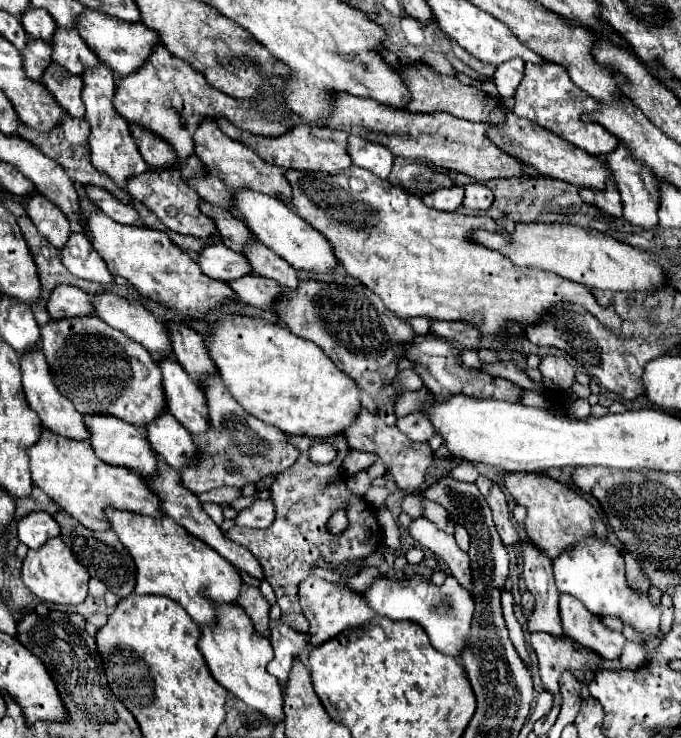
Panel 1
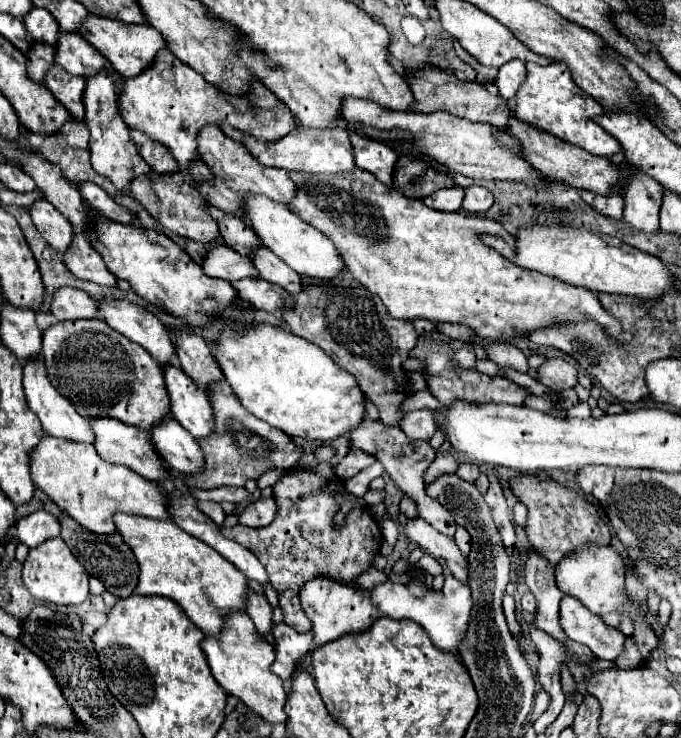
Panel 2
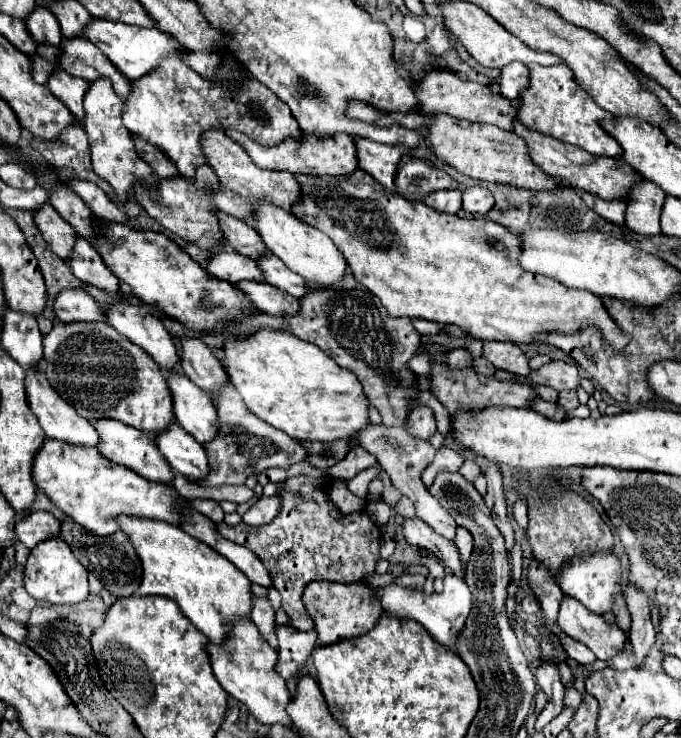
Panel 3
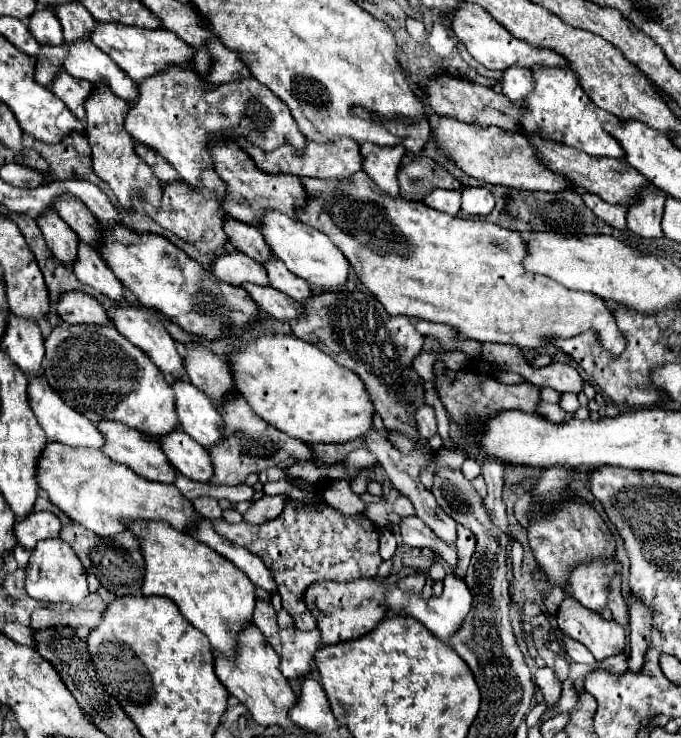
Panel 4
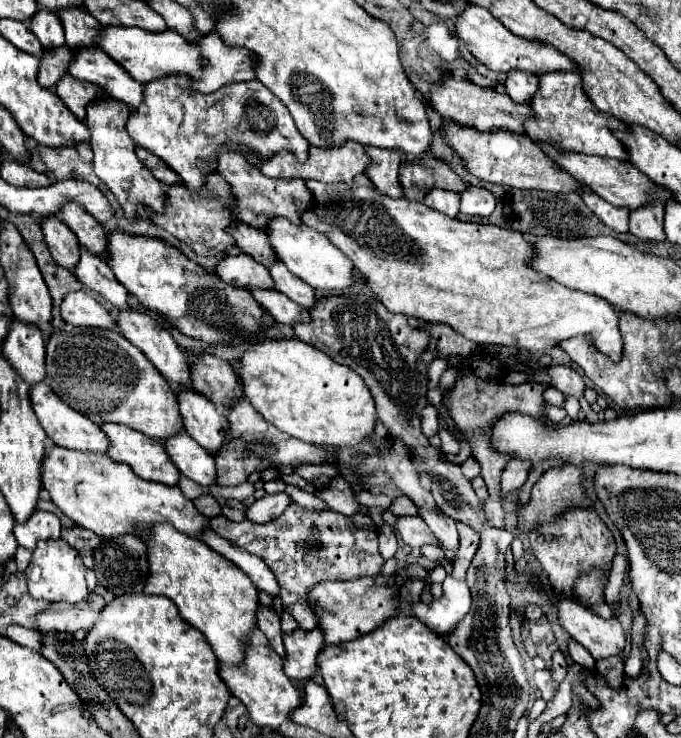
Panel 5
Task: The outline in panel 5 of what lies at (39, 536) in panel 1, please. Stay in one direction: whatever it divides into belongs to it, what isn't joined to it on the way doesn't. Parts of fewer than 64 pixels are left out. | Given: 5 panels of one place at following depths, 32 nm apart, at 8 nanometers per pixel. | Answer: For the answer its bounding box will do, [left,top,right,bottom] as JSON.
[14,512,60,550]

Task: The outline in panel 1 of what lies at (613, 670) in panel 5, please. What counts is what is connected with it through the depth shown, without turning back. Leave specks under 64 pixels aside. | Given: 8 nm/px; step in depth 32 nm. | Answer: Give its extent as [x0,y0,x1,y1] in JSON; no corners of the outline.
[620,642,650,670]

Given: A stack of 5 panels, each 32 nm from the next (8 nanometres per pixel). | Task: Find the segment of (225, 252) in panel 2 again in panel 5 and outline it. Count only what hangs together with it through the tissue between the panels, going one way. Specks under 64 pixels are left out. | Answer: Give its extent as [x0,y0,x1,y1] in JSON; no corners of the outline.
[214,254,272,288]

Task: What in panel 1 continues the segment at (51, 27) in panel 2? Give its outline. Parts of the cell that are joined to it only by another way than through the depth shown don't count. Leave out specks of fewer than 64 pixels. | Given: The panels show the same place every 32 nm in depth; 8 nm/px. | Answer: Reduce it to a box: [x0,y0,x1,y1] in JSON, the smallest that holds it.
[20,8,56,42]

